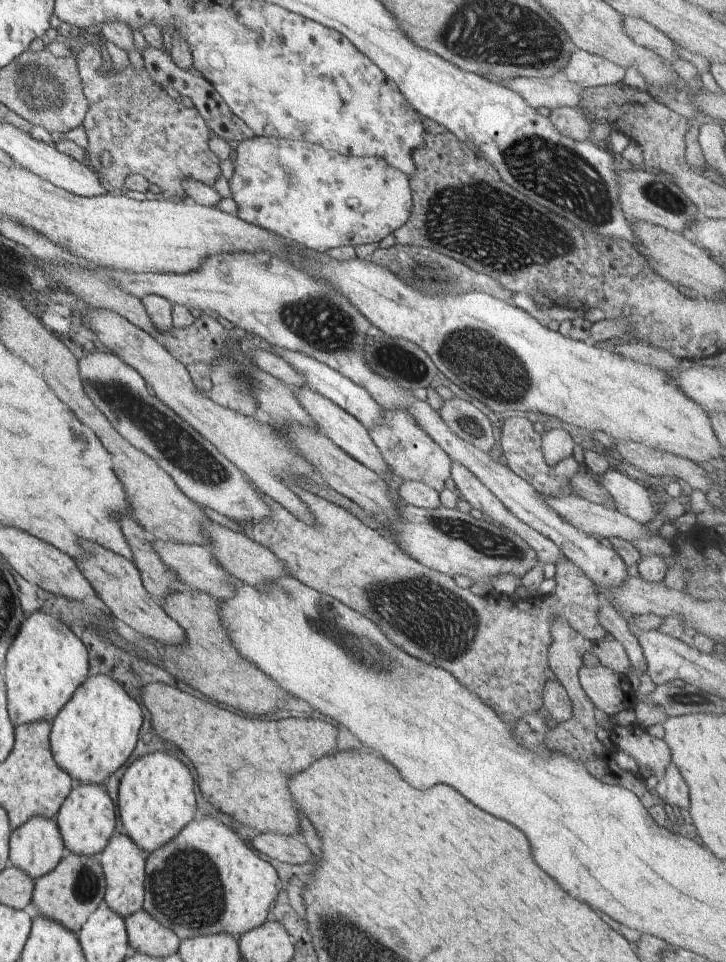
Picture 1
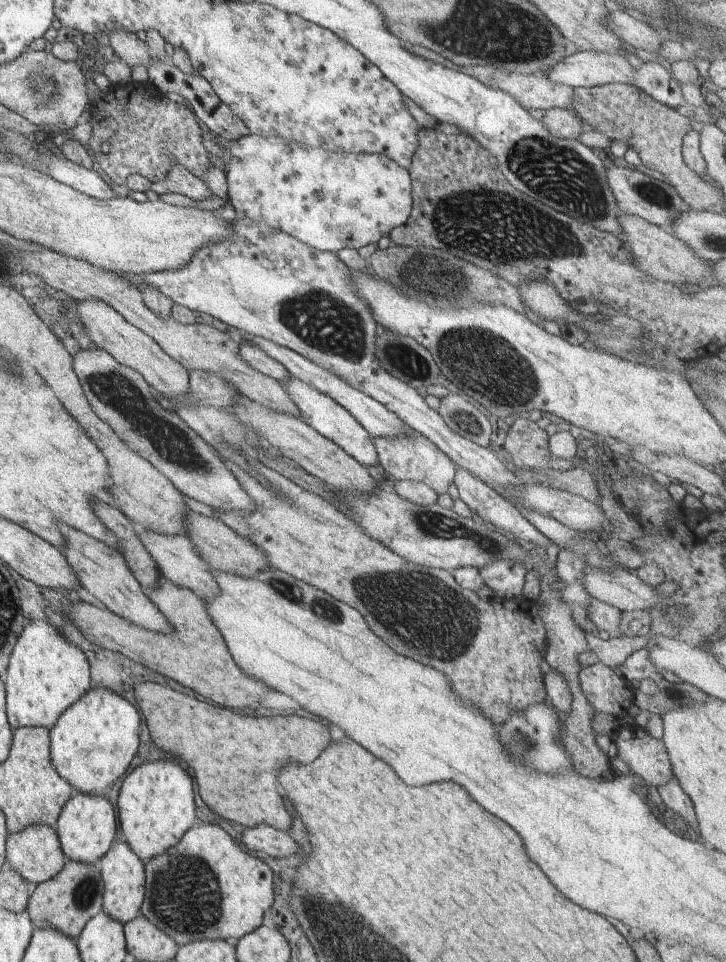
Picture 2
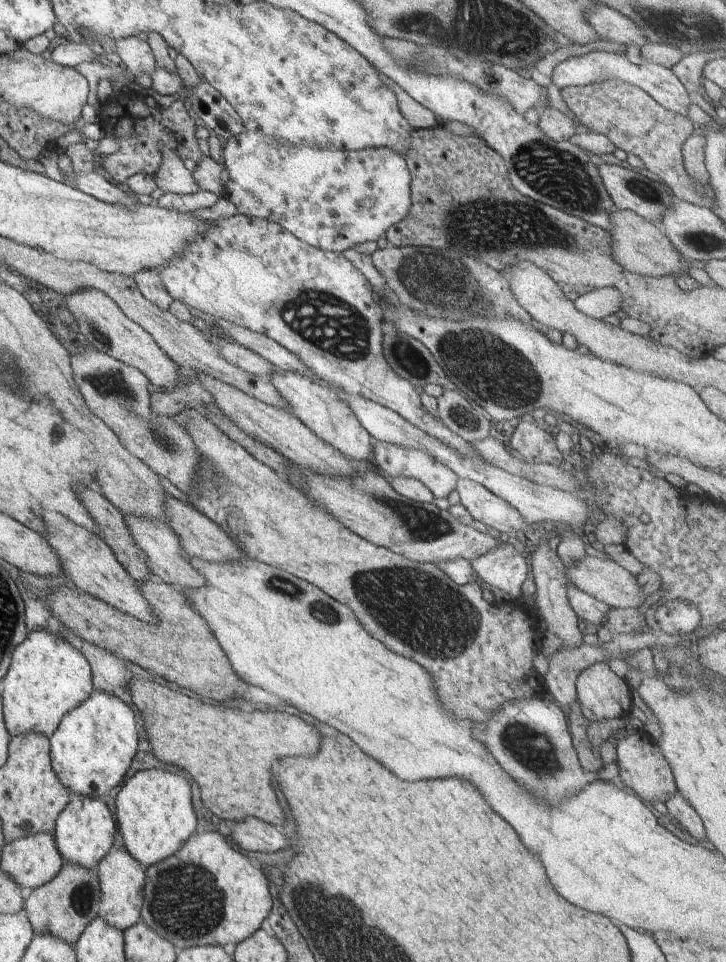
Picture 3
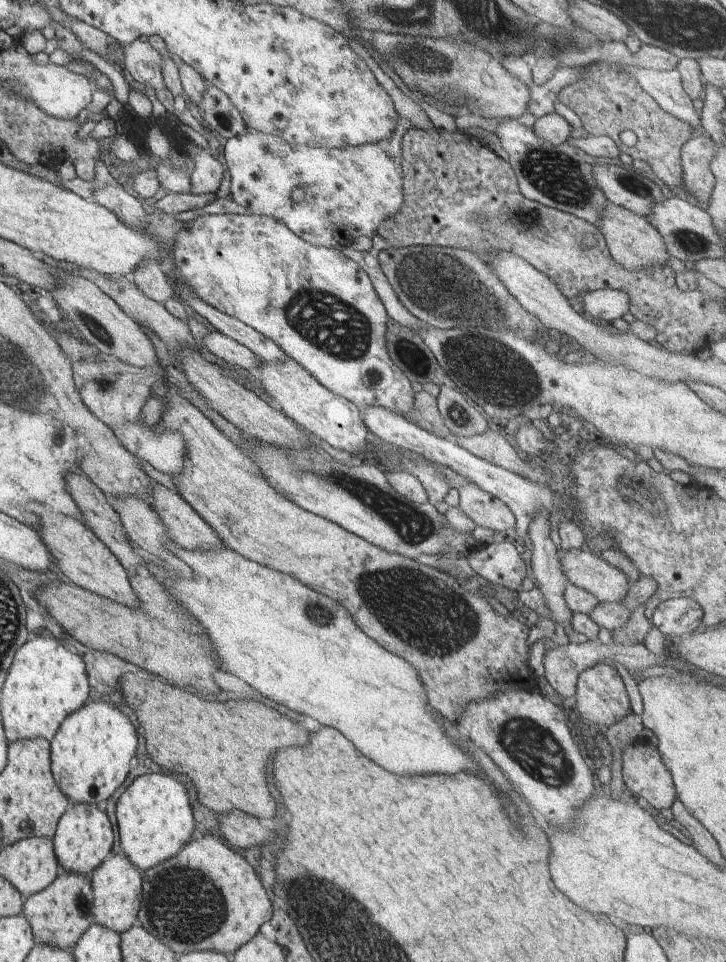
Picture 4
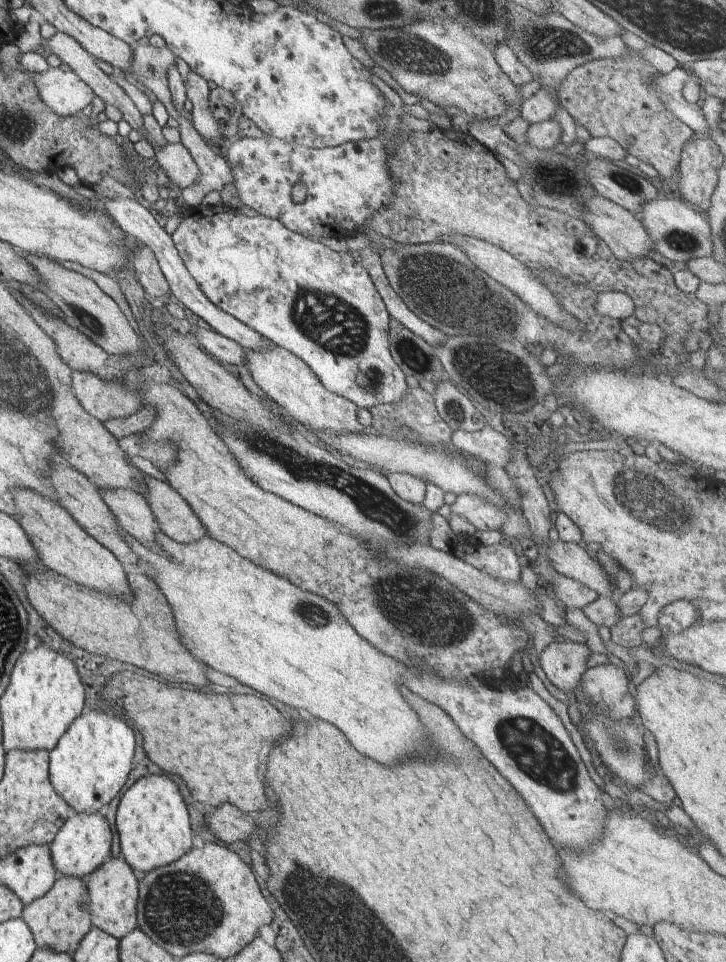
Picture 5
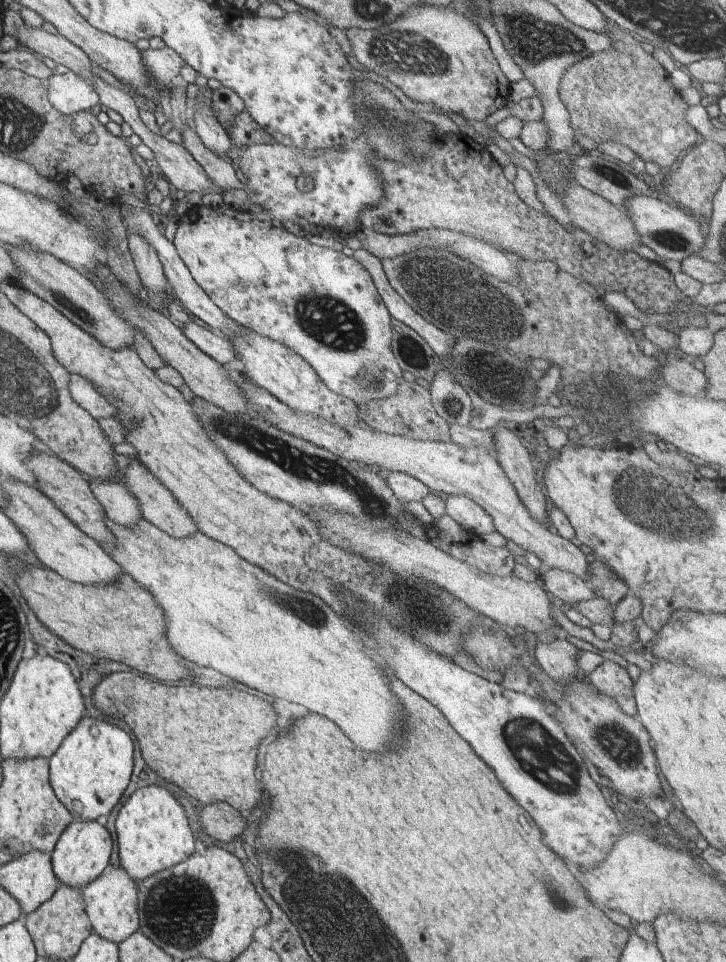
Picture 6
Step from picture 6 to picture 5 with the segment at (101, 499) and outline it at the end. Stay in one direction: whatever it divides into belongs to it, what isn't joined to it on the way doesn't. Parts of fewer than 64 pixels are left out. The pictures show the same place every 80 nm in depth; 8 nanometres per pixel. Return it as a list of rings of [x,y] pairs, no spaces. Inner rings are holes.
[[[97,487],[102,500],[113,513],[114,520],[143,545],[158,548],[155,534],[159,528],[149,504],[140,491],[134,489],[103,489]]]

